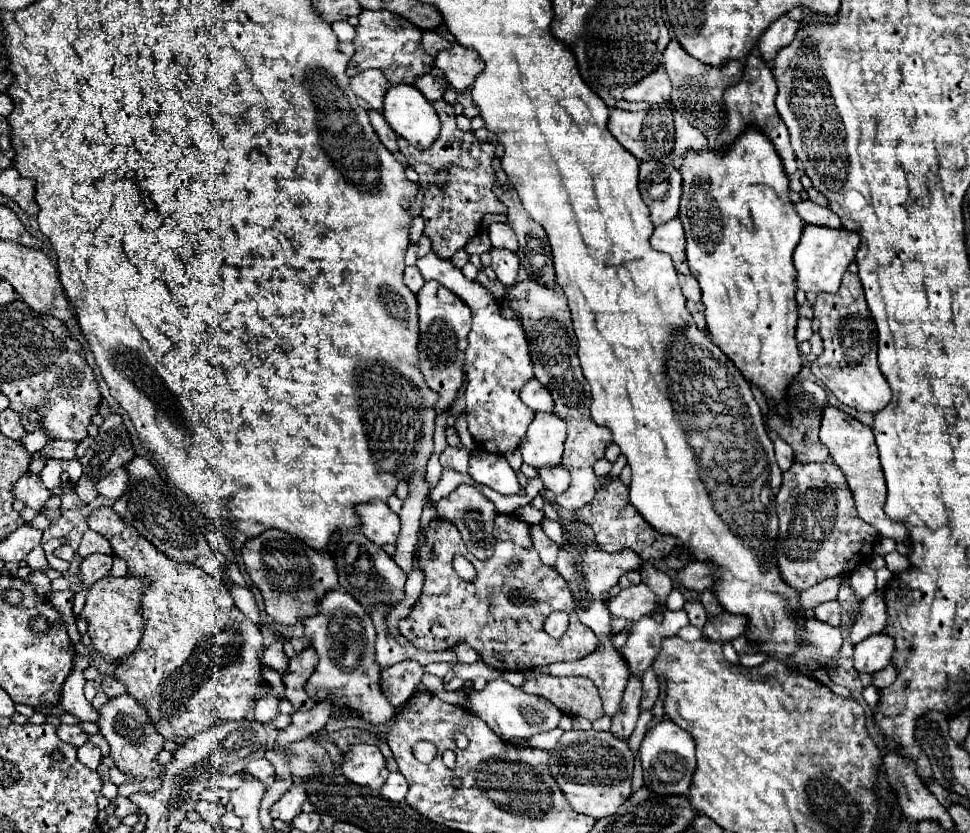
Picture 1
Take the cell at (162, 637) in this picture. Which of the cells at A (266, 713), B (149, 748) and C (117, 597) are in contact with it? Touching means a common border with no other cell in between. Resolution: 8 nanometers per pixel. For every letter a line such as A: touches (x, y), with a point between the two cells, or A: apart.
A: touches (260, 697)
B: touches (147, 714)
C: touches (139, 614)

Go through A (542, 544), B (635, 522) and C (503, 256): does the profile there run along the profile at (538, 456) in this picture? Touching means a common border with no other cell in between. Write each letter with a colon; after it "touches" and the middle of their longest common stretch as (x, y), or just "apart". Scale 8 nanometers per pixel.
A: apart
B: apart
C: apart

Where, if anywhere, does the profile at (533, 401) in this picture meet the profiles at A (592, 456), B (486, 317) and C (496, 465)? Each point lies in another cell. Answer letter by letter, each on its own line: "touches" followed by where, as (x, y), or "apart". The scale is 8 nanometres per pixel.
A: touches (547, 390)
B: touches (521, 397)
C: apart

